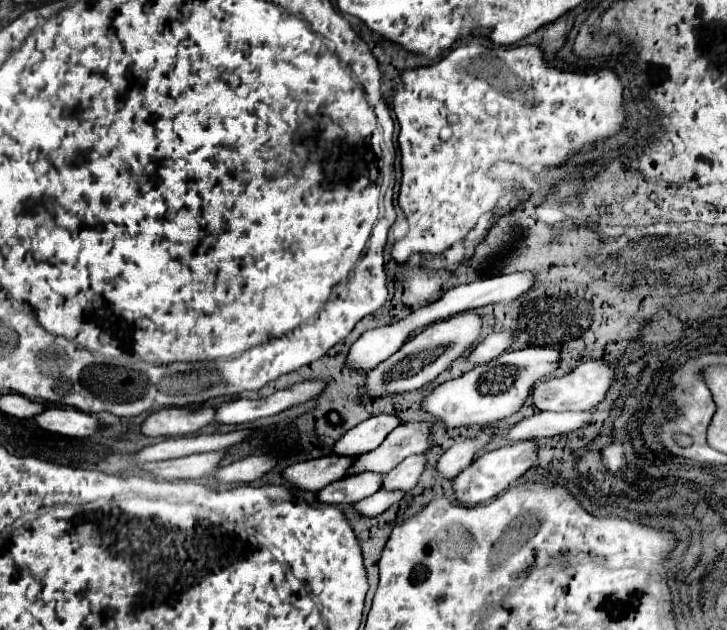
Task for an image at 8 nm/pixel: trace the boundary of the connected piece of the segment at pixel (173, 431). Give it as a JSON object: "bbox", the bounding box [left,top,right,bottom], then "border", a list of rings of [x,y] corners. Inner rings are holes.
{"bbox":[140,408,212,436],"border":[[[162,408],[152,412],[140,426],[144,436],[188,436],[212,422],[212,408]]]}

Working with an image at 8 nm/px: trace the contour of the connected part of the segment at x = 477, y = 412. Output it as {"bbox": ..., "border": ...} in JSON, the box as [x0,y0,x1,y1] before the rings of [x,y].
{"bbox":[420,348,558,428],"border":[[[524,348],[516,352],[506,352],[482,366],[472,368],[470,372],[448,380],[436,386],[420,404],[420,408],[442,420],[446,428],[460,428],[460,426],[486,426],[490,422],[508,418],[514,414],[522,402],[528,398],[536,380],[552,374],[558,366],[558,350],[554,348]]]}

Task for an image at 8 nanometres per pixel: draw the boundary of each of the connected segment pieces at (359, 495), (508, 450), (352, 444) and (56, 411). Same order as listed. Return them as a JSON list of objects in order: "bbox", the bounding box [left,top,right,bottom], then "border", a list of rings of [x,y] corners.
[{"bbox":[316,474,380,504],"border":[[[356,474],[342,478],[338,482],[330,482],[330,486],[324,486],[316,492],[316,500],[320,504],[354,504],[374,492],[380,490],[380,474]]]},{"bbox":[452,440,536,504],"border":[[[524,440],[524,442],[514,442],[512,446],[504,446],[486,454],[480,454],[472,460],[470,466],[466,466],[454,480],[452,480],[452,492],[454,492],[454,500],[458,504],[482,504],[488,502],[492,498],[496,498],[500,492],[504,492],[508,488],[508,484],[512,484],[514,480],[518,480],[526,470],[530,470],[534,466],[536,460],[536,442],[532,440]]]},{"bbox":[332,414,400,458],"border":[[[386,414],[372,416],[354,426],[352,430],[348,430],[338,442],[334,442],[332,454],[344,458],[356,458],[360,454],[366,454],[376,446],[380,446],[382,438],[386,438],[386,434],[390,434],[390,430],[394,430],[398,424],[400,420],[396,416],[386,416]]]},{"bbox":[32,406,98,438],"border":[[[48,406],[40,414],[32,416],[32,422],[40,430],[60,434],[60,436],[70,436],[70,438],[86,438],[98,432],[98,420],[74,408]]]}]

